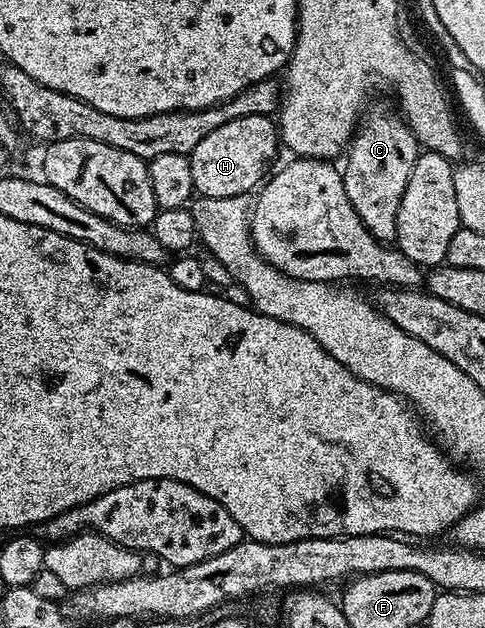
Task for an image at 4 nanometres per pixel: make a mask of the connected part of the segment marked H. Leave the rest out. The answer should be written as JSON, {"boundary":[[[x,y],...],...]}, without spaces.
{"boundary":[[[253,114],[244,116],[240,120],[228,120],[228,124],[220,124],[216,132],[204,136],[204,140],[200,140],[200,144],[196,144],[196,148],[188,155],[192,164],[195,191],[204,198],[249,195],[267,177],[271,169],[270,161],[273,160],[277,150],[280,150],[280,135],[277,121],[271,115]]]}

